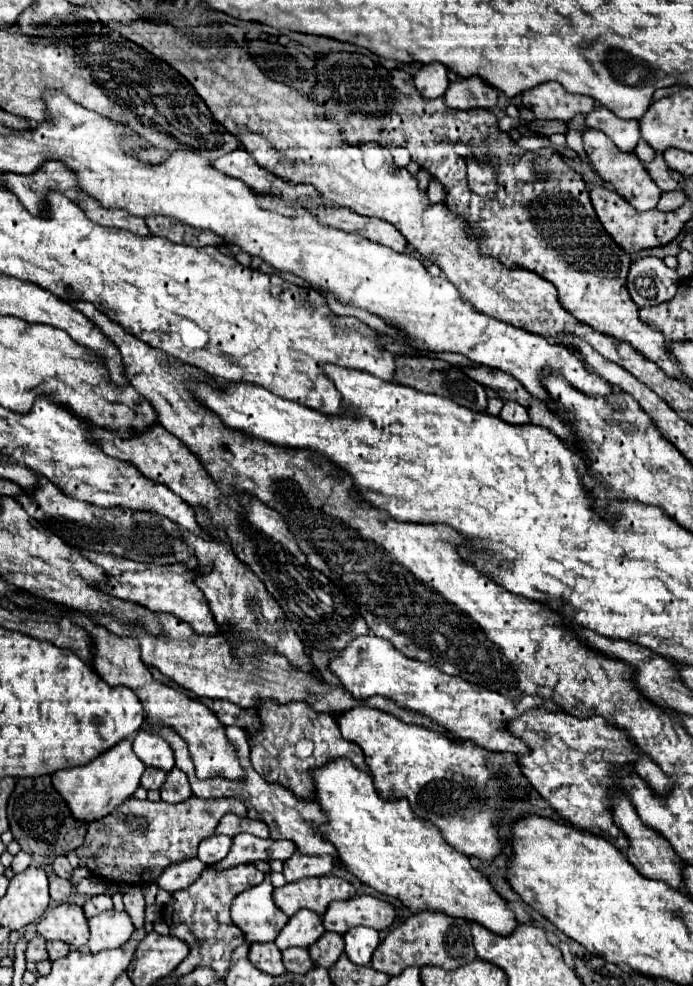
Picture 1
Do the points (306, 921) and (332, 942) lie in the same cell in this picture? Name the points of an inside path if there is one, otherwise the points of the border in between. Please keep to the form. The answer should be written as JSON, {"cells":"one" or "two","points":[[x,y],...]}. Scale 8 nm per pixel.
{"cells":"two","points":[[308,949],[313,944],[316,944],[317,940],[320,940],[321,936],[326,931]]}

